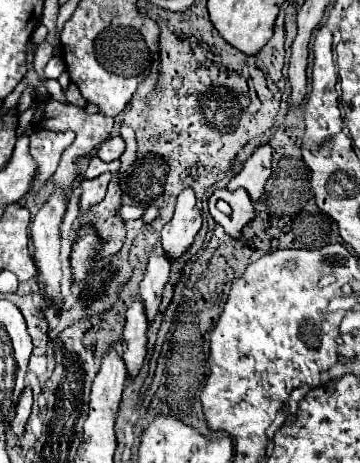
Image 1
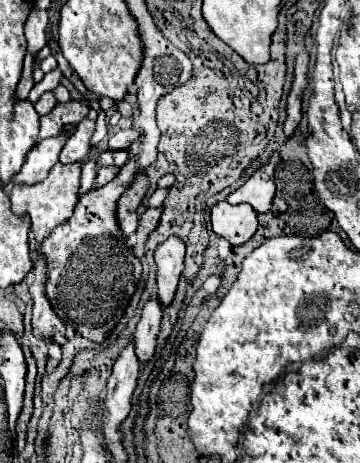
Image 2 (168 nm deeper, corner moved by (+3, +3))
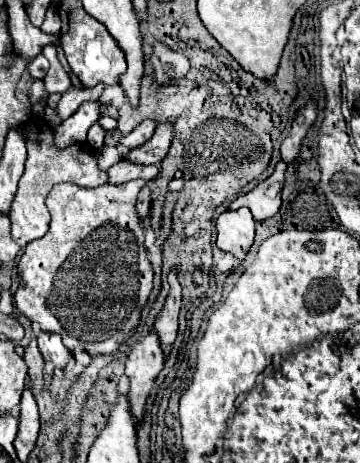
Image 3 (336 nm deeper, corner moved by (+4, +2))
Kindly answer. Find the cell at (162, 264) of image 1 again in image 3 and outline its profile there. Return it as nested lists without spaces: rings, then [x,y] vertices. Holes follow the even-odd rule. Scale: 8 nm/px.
[[[150,333],[130,351],[126,359],[126,377],[130,381],[126,397],[130,403],[130,413],[136,419],[136,425],[142,425],[144,421],[144,405],[162,369],[164,369],[164,355],[156,333]]]

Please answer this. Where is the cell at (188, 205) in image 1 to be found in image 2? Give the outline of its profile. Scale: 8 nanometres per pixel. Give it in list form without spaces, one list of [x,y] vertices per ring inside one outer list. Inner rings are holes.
[[[169,236],[169,240],[161,242],[155,250],[155,264],[157,264],[157,284],[159,284],[159,302],[169,304],[173,300],[179,274],[183,270],[185,258],[185,240],[179,236]]]

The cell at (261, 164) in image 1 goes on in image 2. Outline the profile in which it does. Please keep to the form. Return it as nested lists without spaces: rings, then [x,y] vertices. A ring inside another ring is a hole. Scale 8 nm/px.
[[[273,152],[273,156],[267,160],[267,164],[263,164],[259,170],[255,170],[251,174],[251,178],[239,186],[237,190],[233,190],[227,196],[229,204],[239,204],[239,202],[247,202],[253,206],[255,212],[267,212],[271,208],[271,200],[275,194],[275,184],[273,184],[273,172],[277,166],[279,154]]]

